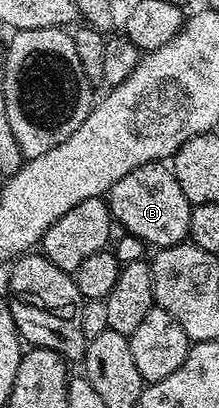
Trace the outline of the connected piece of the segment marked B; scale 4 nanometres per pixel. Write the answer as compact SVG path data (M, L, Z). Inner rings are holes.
M158 162L146 163L133 169L121 181L113 184L109 192L109 210L114 222L119 223L131 235L155 243L156 248L171 247L188 238L189 217L192 203L181 193L181 185L175 180L174 170L167 171Z

